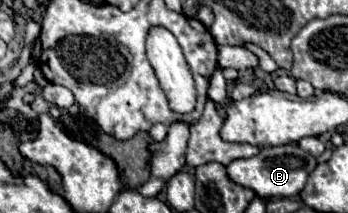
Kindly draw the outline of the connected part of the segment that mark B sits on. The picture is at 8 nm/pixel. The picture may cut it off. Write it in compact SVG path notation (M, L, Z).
M286 145L286 147L262 147L258 155L248 159L234 159L230 165L226 165L226 175L232 183L252 189L258 197L294 197L302 191L306 185L308 175L314 171L318 161L302 151L298 145Z

